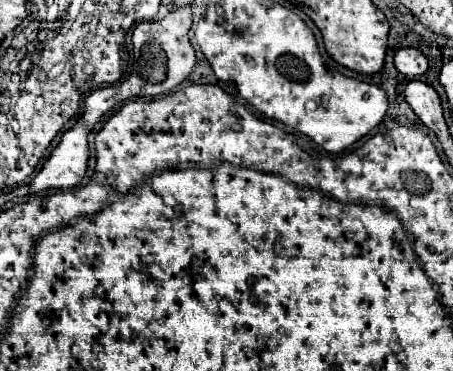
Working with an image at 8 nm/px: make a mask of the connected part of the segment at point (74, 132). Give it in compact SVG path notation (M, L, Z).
M79 119L69 131L63 133L59 145L51 151L43 169L29 183L31 193L45 189L71 189L75 187L87 171L89 129L83 119Z

